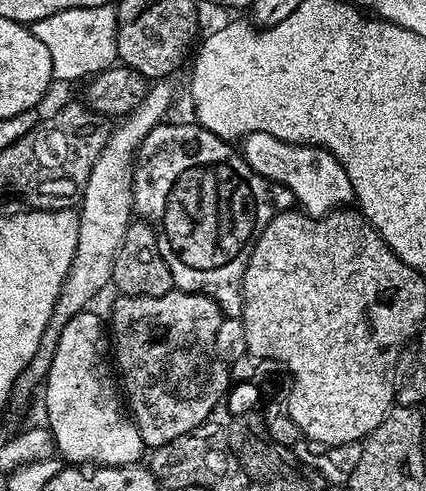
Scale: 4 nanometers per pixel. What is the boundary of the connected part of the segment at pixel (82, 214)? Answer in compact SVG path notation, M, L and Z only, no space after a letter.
M165 78L156 81L149 91L146 92L143 102L139 102L136 108L118 123L121 124L118 128L116 125L110 131L107 138L107 146L103 146L103 150L91 170L91 178L87 178L87 190L83 194L79 205L79 242L75 248L73 265L67 274L63 290L57 299L55 310L47 324L47 330L43 330L43 338L39 344L39 350L35 352L35 358L31 358L31 362L17 379L16 391L18 393L29 392L28 394L33 394L44 385L45 377L49 375L51 358L55 358L55 346L59 342L63 326L67 326L67 322L71 322L71 318L75 318L75 314L86 311L92 305L89 303L105 287L107 289L110 287L113 279L113 267L115 266L115 254L119 254L119 246L123 246L123 234L127 234L130 223L135 216L133 211L133 165L137 158L137 147L141 145L143 138L147 138L147 134L151 134L151 130L155 130L157 124L162 123L168 117L165 115L168 114L169 107L173 104L173 88L169 83L170 81Z

